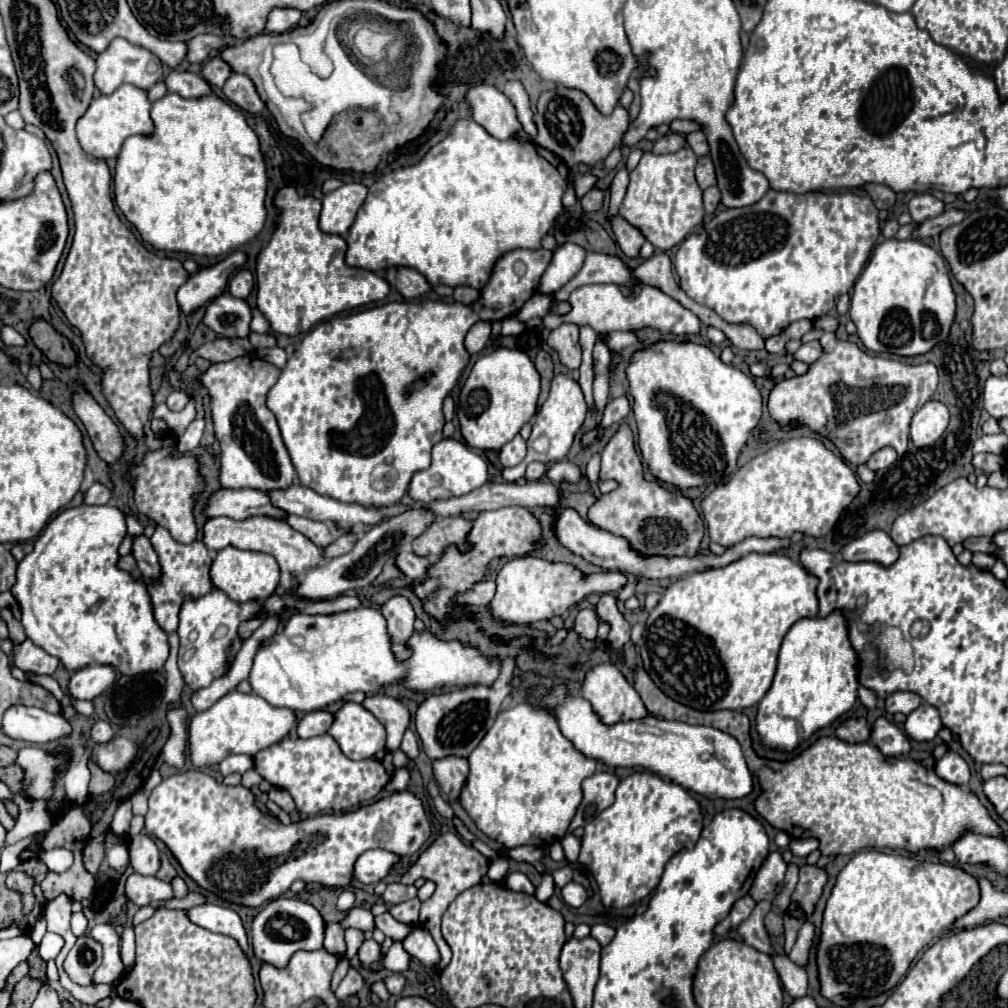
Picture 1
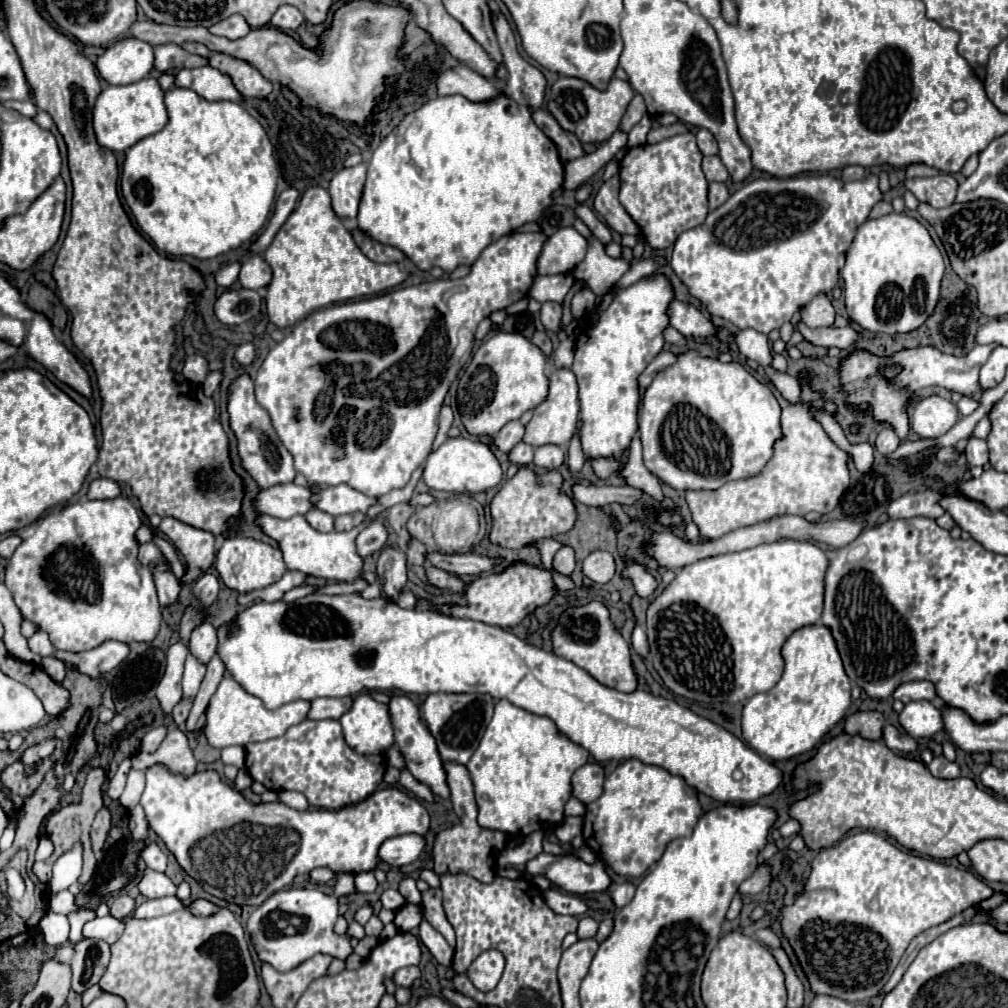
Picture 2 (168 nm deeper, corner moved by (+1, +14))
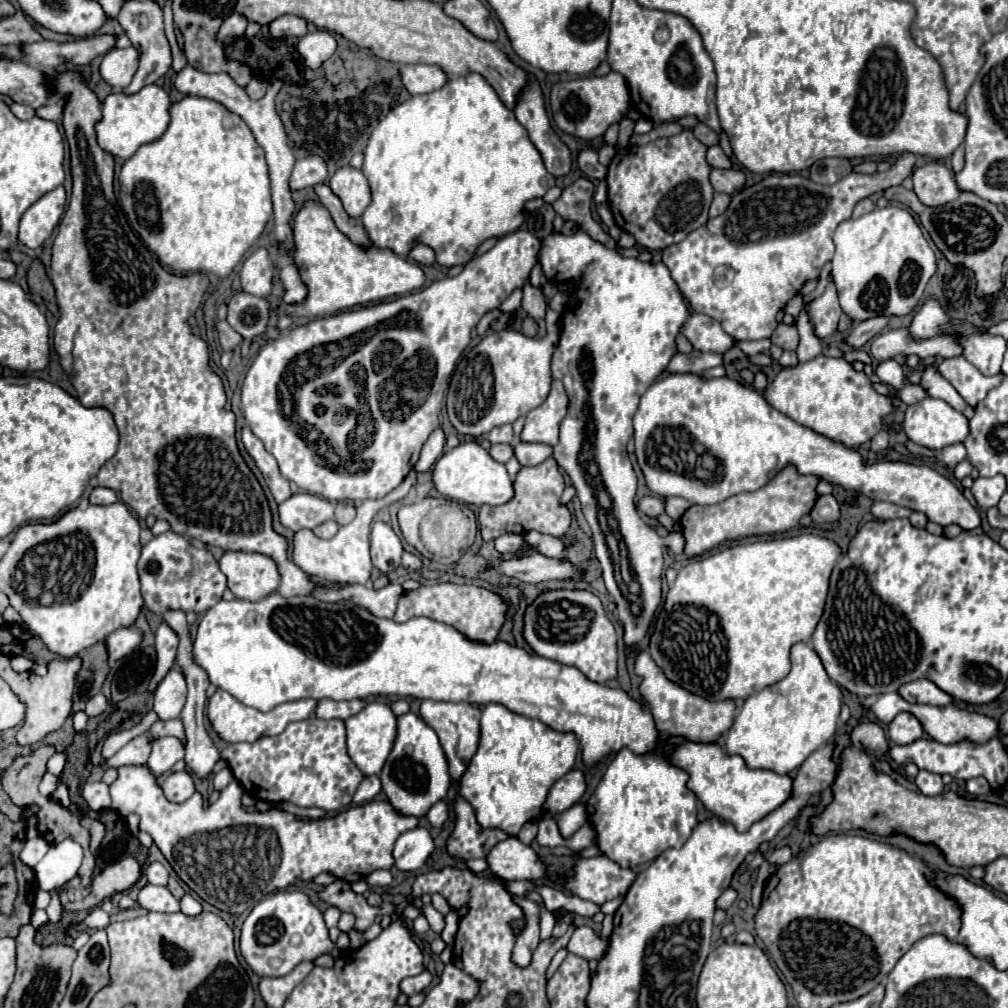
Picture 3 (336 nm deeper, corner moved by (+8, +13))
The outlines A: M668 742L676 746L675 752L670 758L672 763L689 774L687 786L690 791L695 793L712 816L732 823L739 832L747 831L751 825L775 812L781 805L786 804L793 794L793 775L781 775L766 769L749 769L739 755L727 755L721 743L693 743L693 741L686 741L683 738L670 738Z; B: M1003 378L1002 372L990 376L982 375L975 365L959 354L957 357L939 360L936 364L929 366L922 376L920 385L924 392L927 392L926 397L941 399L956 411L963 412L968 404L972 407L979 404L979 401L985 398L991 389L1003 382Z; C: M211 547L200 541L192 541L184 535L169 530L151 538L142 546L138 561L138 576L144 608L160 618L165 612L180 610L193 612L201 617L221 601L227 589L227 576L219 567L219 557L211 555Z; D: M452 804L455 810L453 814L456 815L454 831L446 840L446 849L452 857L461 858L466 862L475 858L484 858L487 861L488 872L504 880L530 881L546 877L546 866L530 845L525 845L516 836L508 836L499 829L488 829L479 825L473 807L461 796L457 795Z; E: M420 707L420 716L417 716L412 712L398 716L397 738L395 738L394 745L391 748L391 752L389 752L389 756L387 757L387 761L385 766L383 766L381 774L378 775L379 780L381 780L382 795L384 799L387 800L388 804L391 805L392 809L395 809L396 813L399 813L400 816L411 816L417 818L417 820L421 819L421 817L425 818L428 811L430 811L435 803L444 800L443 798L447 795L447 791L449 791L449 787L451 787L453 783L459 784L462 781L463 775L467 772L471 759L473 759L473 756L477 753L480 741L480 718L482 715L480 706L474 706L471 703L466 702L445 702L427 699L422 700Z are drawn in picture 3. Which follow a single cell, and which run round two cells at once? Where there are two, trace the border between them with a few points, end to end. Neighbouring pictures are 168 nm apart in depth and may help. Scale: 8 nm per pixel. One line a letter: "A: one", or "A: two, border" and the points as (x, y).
A: one
B: two, border (937, 363), (937, 369), (967, 404)
C: one
D: two, border (507, 835), (495, 846), (484, 858)
E: two, border (421, 716), (422, 720), (438, 737), (446, 757), (447, 769), (453, 782)

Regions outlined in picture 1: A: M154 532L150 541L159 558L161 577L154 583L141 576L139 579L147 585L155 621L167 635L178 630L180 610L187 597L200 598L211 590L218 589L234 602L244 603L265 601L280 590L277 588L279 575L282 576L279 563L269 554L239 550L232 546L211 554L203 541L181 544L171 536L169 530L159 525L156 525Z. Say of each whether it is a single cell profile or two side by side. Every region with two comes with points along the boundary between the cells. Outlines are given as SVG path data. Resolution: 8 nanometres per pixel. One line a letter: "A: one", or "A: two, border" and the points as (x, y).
A: two, border (213, 554), (209, 575), (214, 588)

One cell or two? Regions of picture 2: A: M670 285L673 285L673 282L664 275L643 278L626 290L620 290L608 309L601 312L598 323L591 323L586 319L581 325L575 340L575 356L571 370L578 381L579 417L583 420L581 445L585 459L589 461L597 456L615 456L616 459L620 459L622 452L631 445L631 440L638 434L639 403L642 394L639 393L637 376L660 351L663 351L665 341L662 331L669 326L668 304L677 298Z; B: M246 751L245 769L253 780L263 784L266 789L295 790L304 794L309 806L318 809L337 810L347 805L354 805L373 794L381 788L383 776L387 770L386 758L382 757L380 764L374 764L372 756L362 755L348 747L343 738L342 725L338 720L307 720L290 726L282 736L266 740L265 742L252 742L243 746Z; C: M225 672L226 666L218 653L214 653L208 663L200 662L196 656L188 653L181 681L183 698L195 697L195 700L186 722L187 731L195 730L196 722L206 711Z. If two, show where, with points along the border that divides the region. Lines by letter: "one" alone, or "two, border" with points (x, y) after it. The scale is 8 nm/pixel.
A: one
B: one
C: two, border (207, 663), (205, 673), (195, 696)

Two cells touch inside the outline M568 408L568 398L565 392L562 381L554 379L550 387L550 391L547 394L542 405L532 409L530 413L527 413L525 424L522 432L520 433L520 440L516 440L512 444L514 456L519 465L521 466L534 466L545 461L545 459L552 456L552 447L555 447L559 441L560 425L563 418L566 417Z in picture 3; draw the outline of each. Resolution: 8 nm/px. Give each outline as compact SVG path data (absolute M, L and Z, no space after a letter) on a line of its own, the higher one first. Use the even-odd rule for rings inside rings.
M554 379L544 403L527 413L520 440L555 447L567 408L568 398L564 385L562 381Z
M516 440L512 444L514 456L521 466L534 466L552 456L553 450L544 443L529 443Z

